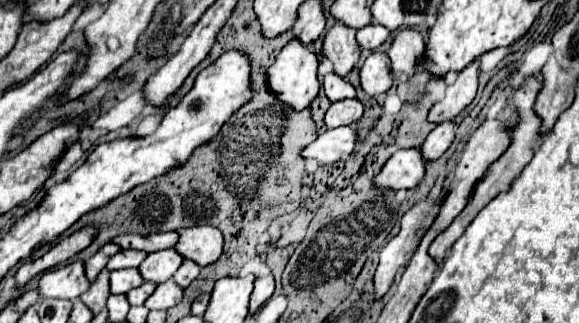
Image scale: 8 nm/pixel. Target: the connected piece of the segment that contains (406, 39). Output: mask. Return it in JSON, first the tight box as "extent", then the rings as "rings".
{"extent":[387,28,425,76],"rings":[[[405,28],[395,36],[387,54],[395,72],[413,76],[417,72],[417,62],[421,62],[421,54],[425,54],[425,38],[421,36],[421,32]]]}

